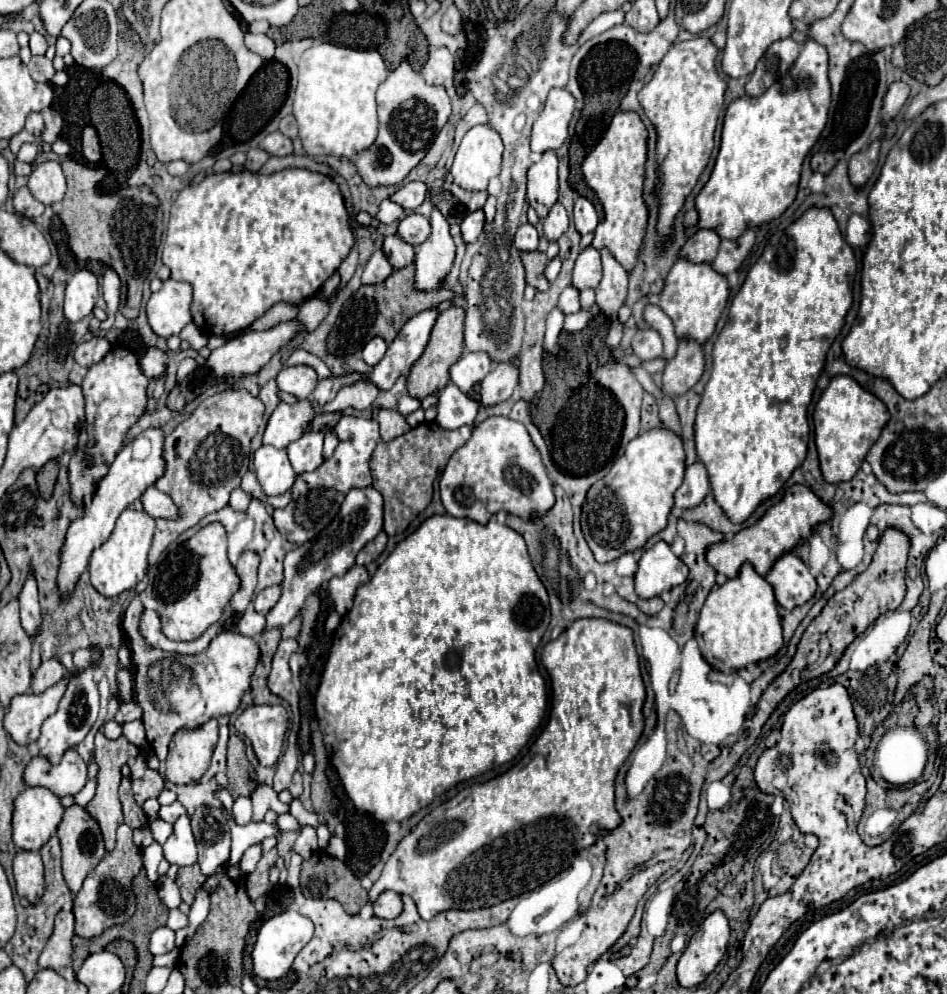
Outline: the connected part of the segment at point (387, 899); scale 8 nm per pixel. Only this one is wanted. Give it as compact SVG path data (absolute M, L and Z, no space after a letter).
M383 892L377 902L373 904L373 910L375 910L375 916L379 918L397 918L401 912L403 912L403 900L397 892Z

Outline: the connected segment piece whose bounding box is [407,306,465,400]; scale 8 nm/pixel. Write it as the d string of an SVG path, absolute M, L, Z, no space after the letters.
M451 306L451 308L447 308L439 314L439 318L433 326L429 344L427 344L423 356L413 364L411 374L407 378L407 390L413 398L423 400L429 394L435 394L435 392L443 390L445 384L449 382L449 368L463 354L463 320L465 320L465 310L459 308L459 306Z

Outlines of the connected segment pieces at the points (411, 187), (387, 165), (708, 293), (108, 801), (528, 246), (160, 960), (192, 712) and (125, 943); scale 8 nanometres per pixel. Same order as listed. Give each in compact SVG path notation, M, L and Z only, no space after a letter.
M407 182L391 196L391 200L401 204L405 210L415 210L425 200L425 196L427 196L425 182Z
M407 60L389 72L387 80L377 90L377 116L379 116L379 134L371 148L359 152L351 162L357 168L361 180L375 186L399 186L405 176L423 160L431 148L435 136L445 126L451 114L451 102L443 86L429 86L415 72Z
M679 258L671 268L661 294L651 294L649 302L657 304L675 324L677 338L693 338L703 344L713 336L719 316L723 314L729 298L727 278L713 270L711 264L695 264L687 258Z
M101 732L95 736L95 758L97 758L97 764L99 764L97 794L95 794L95 798L87 804L87 812L99 822L101 832L103 832L103 840L105 840L105 848L107 848L109 852L111 852L113 846L115 846L115 832L117 832L119 824L123 824L123 812L121 812L121 802L119 802L119 796L117 796L117 788L119 788L119 782L121 782L121 766L127 764L129 750L135 750L135 748L131 748L131 744L127 742L125 736L121 736L121 738L117 738L117 740L105 738Z
M521 224L515 238L513 238L513 244L517 246L517 250L527 250L527 252L533 252L537 250L539 246L539 234L535 230L535 226L531 224Z
M173 950L173 952L169 952L169 954L155 956L155 958L153 958L153 966L169 966L169 968L173 968L173 966L177 964L177 958L179 958L179 952Z
M135 596L123 616L123 632L133 652L133 692L143 708L143 726L147 742L161 762L167 758L167 746L179 728L199 728L211 718L233 714L243 694L251 688L251 676L259 662L259 644L237 632L221 632L203 654L181 656L155 650L140 632L143 604Z
M115 940L105 950L117 954L123 960L123 964L127 968L127 978L131 978L133 976L133 968L137 964L137 950L135 950L135 946L129 940Z

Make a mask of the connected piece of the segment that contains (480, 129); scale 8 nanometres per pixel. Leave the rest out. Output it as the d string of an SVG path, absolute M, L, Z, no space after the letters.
M487 124L471 128L455 154L451 176L463 190L485 190L489 180L499 176L503 142Z

